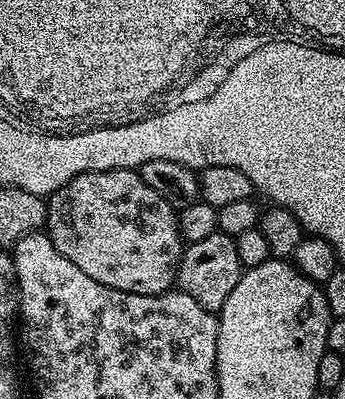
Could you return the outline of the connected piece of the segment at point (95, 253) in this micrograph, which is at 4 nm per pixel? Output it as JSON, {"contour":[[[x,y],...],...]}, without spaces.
{"contour":[[[115,168],[109,172],[87,172],[81,176],[75,176],[66,186],[62,186],[51,196],[47,197],[48,205],[48,223],[46,225],[46,234],[54,242],[58,254],[66,254],[78,270],[83,270],[85,274],[90,274],[94,282],[102,282],[102,286],[110,286],[114,290],[126,290],[126,294],[162,294],[163,292],[173,291],[176,284],[176,267],[180,265],[180,253],[184,251],[186,244],[180,235],[180,221],[177,213],[174,211],[172,204],[166,202],[166,198],[160,197],[152,187],[146,186],[142,182],[139,171],[131,168]]]}

